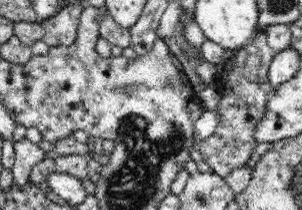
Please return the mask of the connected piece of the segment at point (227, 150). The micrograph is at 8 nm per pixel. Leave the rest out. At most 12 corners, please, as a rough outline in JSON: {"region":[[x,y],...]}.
{"region":[[264,29],[233,52],[235,66],[210,84],[218,124],[196,144],[234,194],[274,91],[275,54]]}

